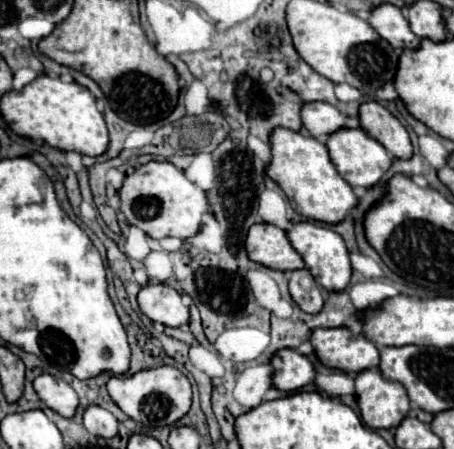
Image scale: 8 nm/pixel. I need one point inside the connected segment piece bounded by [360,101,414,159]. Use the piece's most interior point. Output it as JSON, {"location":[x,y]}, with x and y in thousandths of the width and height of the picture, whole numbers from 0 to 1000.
{"location":[828,267]}

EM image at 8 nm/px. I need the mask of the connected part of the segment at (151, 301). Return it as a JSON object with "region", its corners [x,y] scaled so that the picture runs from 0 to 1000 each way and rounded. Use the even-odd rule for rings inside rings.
{"region":[[[326,635],[304,653],[304,679],[313,697],[344,719],[370,728],[401,728],[419,715],[419,693],[401,675],[401,661],[374,635]]]}

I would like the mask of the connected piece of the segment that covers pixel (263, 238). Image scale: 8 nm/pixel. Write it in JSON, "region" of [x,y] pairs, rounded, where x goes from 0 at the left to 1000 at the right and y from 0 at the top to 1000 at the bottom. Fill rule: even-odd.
{"region":[[[564,497],[551,506],[542,559],[555,581],[608,604],[648,604],[674,595],[670,577],[639,546],[630,514],[599,497]]]}

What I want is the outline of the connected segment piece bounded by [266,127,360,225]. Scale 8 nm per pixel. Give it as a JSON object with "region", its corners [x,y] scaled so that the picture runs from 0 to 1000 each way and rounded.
{"region":[[[612,283],[595,301],[595,323],[599,323],[599,359],[586,385],[595,390],[599,403],[617,412],[630,439],[643,443],[643,461],[652,474],[687,492],[740,501],[758,492],[767,470],[793,452],[793,443],[780,434],[780,421],[740,381],[722,345],[722,327],[700,318],[692,305],[670,305],[670,296]]]}

